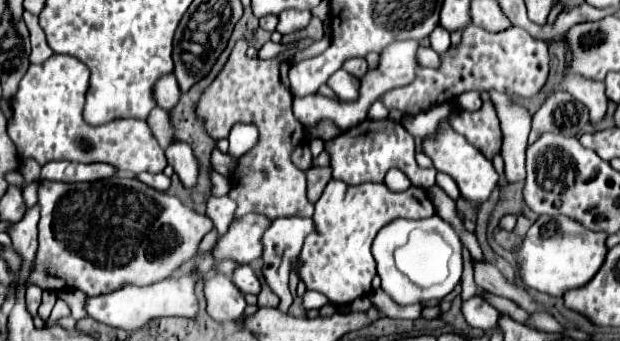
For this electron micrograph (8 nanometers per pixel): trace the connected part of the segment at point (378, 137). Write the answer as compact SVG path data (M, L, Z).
M365 120L359 126L343 132L335 140L325 144L325 150L331 154L333 178L343 180L347 184L363 184L363 182L383 182L389 168L399 168L407 174L413 186L429 190L435 184L437 170L423 170L415 162L415 142L413 136L403 128L401 122L393 120Z

